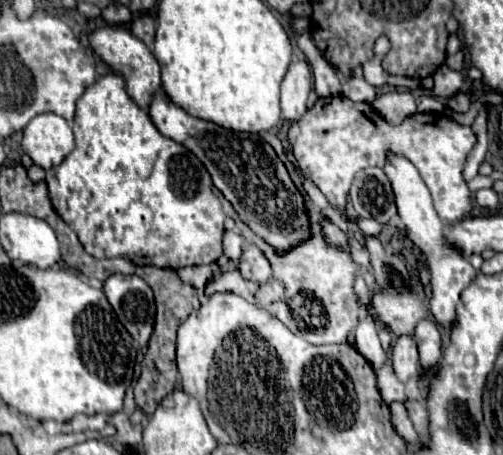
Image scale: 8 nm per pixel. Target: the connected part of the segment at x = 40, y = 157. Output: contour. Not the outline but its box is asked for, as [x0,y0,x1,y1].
[21,114,75,170]

